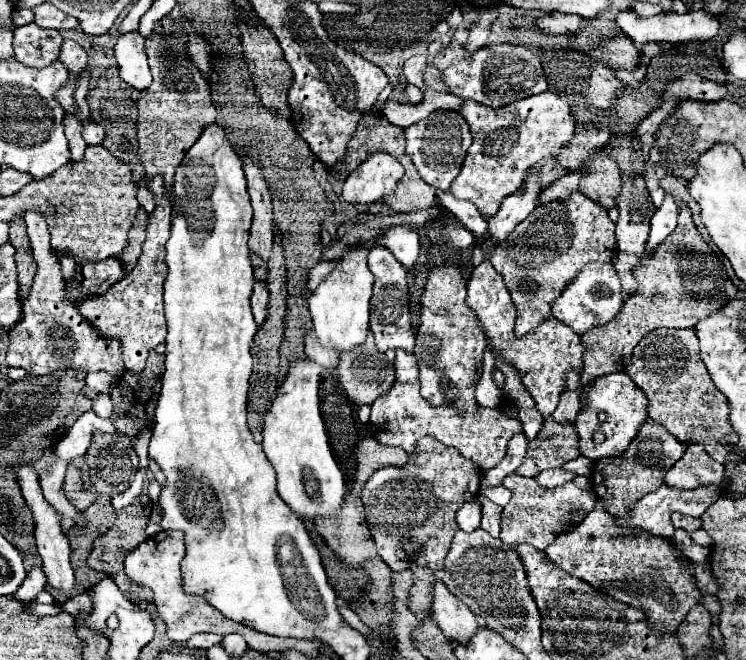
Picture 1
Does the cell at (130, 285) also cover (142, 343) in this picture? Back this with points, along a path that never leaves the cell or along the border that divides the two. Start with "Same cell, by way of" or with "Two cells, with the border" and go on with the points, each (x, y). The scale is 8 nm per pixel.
Same cell, by way of (133, 315)

